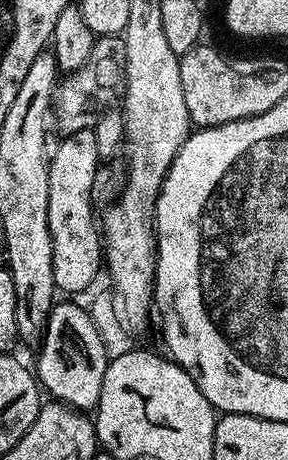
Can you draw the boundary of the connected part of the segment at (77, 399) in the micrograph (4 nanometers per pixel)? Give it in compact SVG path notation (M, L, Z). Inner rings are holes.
M61 300L52 306L50 318L47 321L43 345L39 353L39 364L35 367L40 385L52 393L51 396L58 401L64 401L76 409L91 410L99 403L101 384L104 373L107 371L109 361L105 352L101 336L97 333L96 325L93 324L90 311L83 305L79 306L75 300Z

